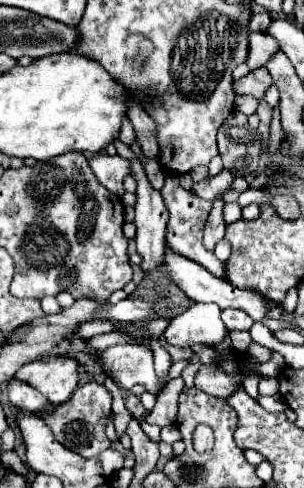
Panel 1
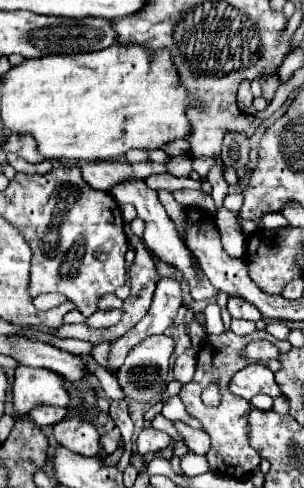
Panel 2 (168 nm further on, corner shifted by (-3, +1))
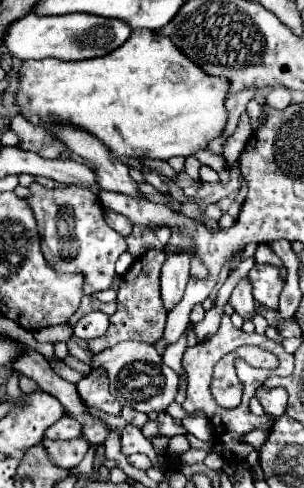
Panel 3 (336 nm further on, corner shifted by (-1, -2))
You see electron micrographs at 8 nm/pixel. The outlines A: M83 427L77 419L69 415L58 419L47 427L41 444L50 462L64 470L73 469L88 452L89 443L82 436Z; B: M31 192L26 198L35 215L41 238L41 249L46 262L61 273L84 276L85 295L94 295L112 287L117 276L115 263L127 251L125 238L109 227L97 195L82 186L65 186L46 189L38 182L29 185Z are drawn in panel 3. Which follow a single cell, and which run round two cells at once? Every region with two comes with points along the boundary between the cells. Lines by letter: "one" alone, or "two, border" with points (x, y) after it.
A: two, border (81, 436), (66, 440), (45, 438)
B: one

